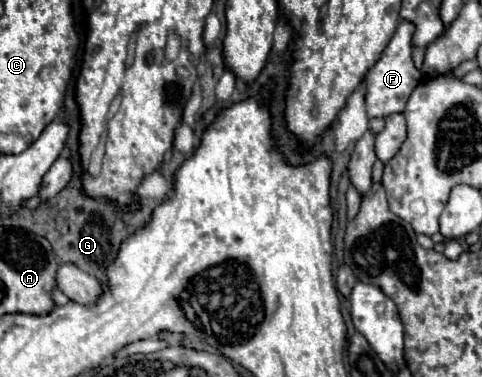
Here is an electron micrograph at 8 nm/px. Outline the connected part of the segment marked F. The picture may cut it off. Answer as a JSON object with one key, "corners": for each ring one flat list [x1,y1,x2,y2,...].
{"corners":[[402,20,396,28,396,34,392,36,390,44,382,52,380,60,374,64,374,68,366,74,366,112,368,118,386,118,394,112,402,112,408,96,418,86,422,72,414,68,412,62,412,32,414,24]]}

